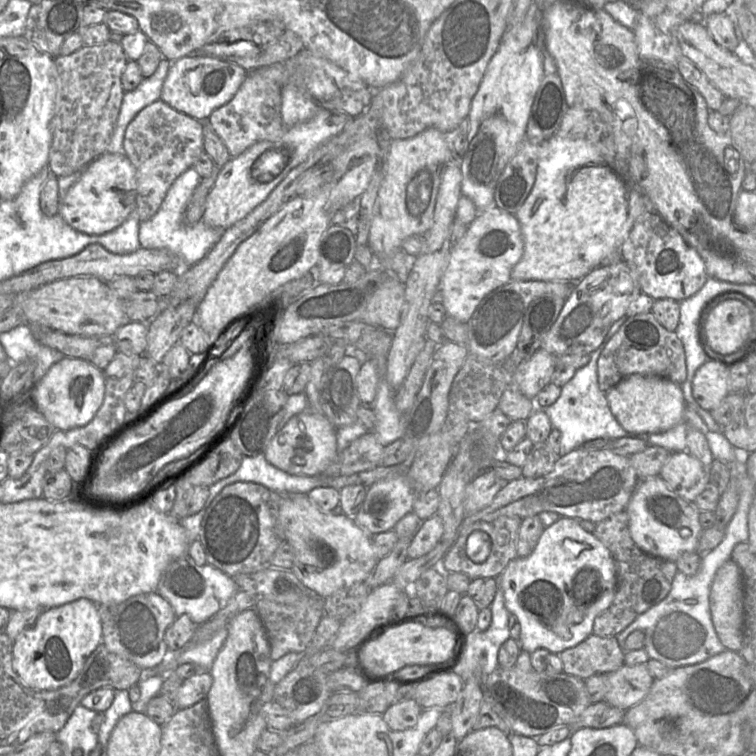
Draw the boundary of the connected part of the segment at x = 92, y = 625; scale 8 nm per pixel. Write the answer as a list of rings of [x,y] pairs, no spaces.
[[[80,598],[61,606],[47,608],[35,623],[13,641],[12,667],[26,686],[53,690],[71,683],[87,658],[102,643],[102,621],[97,604]]]

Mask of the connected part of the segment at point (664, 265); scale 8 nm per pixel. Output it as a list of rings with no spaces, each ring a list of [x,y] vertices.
[[[644,211],[636,219],[621,247],[621,253],[623,260],[637,275],[642,293],[651,296],[654,300],[668,298],[681,302],[697,293],[708,277],[704,261],[699,253],[656,212]]]

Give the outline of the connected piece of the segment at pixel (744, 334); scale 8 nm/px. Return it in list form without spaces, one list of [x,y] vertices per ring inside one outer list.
[[[727,297],[711,304],[709,301],[704,305],[708,308],[703,329],[698,329],[700,342],[706,338],[709,347],[721,355],[733,352],[748,342],[752,328],[752,314],[748,306],[733,297]]]

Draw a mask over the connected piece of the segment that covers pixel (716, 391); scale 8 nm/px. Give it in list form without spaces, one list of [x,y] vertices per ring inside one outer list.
[[[713,358],[708,360],[696,371],[692,391],[703,409],[709,412],[715,409],[730,394],[729,368]]]

